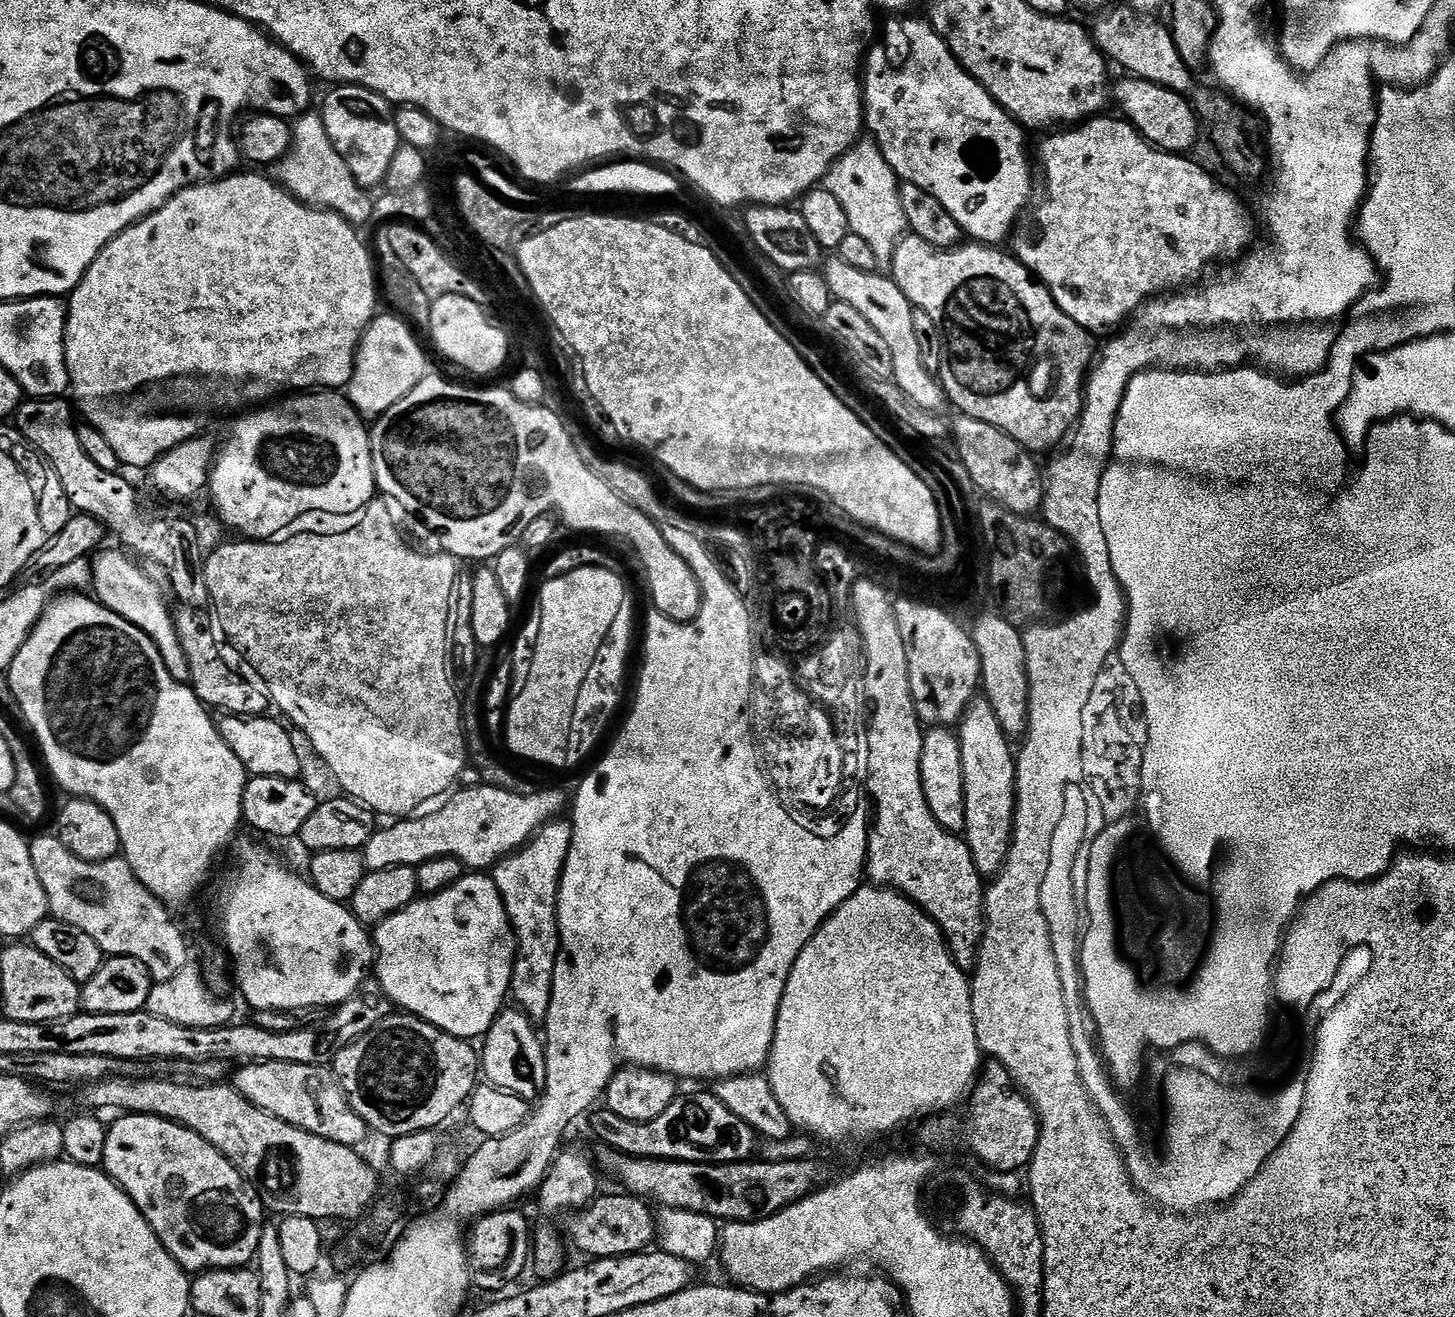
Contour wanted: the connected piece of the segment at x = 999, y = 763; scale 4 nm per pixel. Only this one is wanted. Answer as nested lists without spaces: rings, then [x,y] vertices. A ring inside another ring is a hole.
[[[977,697],[969,704],[958,725],[958,735],[962,746],[962,774],[966,782],[966,826],[962,836],[968,842],[968,849],[974,858],[974,866],[981,877],[999,876],[1008,861],[1008,851],[1012,845],[1012,831],[1016,821],[1016,756],[1011,748],[1010,737],[1002,730],[993,707],[984,697]]]

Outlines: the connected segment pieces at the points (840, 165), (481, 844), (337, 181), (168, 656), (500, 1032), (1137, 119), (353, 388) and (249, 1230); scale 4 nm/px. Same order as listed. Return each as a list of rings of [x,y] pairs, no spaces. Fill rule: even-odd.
[[[871,138],[857,140],[849,152],[833,162],[822,181],[822,187],[830,190],[830,194],[838,198],[842,210],[846,210],[849,233],[870,245],[876,259],[876,271],[881,274],[891,273],[896,248],[908,232],[900,197],[901,183],[900,177],[890,166],[890,162],[886,162],[882,150]]]
[[[483,783],[477,788],[461,787],[456,791],[439,805],[441,808],[437,812],[429,816],[416,814],[389,823],[392,824],[389,828],[377,827],[376,833],[362,849],[365,869],[377,872],[398,866],[416,868],[431,860],[451,858],[459,860],[468,870],[488,870],[504,857],[523,848],[544,825],[557,819],[563,813],[560,811],[566,808],[566,800],[564,804],[564,796],[560,792],[533,790],[525,794],[492,788]]]
[[[309,110],[292,124],[292,148],[281,160],[276,161],[270,175],[291,196],[310,208],[337,212],[345,222],[353,226],[373,223],[373,197],[358,183],[354,174],[350,174],[346,158],[334,150],[334,142],[330,142],[330,134],[319,111]]]
[[[101,551],[91,561],[91,587],[96,588],[95,599],[99,600],[101,604],[105,604],[110,610],[114,610],[114,614],[126,618],[126,622],[134,622],[134,626],[138,626],[138,630],[146,633],[154,642],[154,646],[158,646],[158,654],[162,654],[162,662],[166,662],[166,670],[170,670],[172,677],[178,682],[188,684],[190,662],[186,658],[186,650],[182,648],[182,642],[178,638],[173,609],[170,604],[168,608],[159,586],[143,572],[145,569],[138,566],[137,561],[127,551],[115,551]]]
[[[505,1010],[482,1040],[482,1072],[487,1083],[529,1102],[539,1101],[546,1086],[546,1044],[541,1033],[540,1036],[536,1033],[536,1028],[537,1025],[523,1012]]]
[[[1123,78],[1115,81],[1114,96],[1120,99],[1123,119],[1127,120],[1153,148],[1161,152],[1177,154],[1191,153],[1196,139],[1202,136],[1202,125],[1197,117],[1196,109],[1185,97],[1174,90],[1158,86],[1154,82],[1146,82],[1135,78]]]
[[[377,315],[364,331],[364,336],[360,340],[360,348],[356,351],[356,369],[346,389],[346,395],[352,407],[364,418],[369,418],[368,416],[378,418],[386,414],[390,406],[402,402],[402,398],[406,398],[406,394],[410,394],[410,390],[414,390],[414,386],[418,386],[418,382],[422,382],[430,372],[428,356],[424,353],[423,346],[416,341],[417,333],[399,316],[387,315]]]
[[[124,1114],[111,1121],[106,1138],[103,1171],[138,1206],[156,1237],[189,1274],[210,1268],[242,1268],[251,1265],[264,1233],[266,1209],[261,1193],[206,1138],[194,1130],[160,1116]]]

